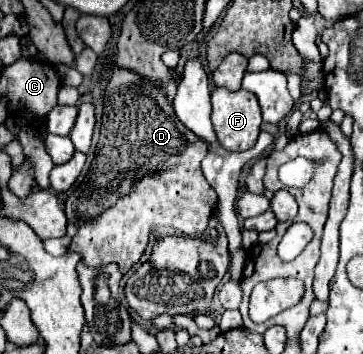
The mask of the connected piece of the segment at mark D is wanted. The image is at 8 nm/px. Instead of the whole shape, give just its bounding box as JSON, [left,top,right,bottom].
[64,66,218,274]

